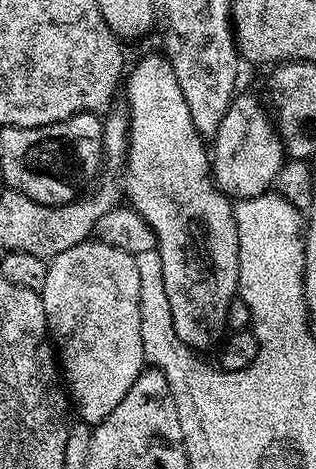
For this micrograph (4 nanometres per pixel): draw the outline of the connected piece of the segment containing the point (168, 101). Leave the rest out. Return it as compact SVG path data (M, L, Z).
M151 53L141 58L132 69L130 66L125 77L125 93L126 89L125 112L129 118L127 160L121 173L121 185L130 208L137 210L155 232L161 272L165 278L165 295L169 295L169 315L178 338L192 347L207 345L219 325L227 325L227 312L231 302L236 300L239 288L235 206L232 198L220 191L211 176L208 146L193 127L189 103L185 103L185 95L181 95L181 83L177 83L177 75L166 56Z

